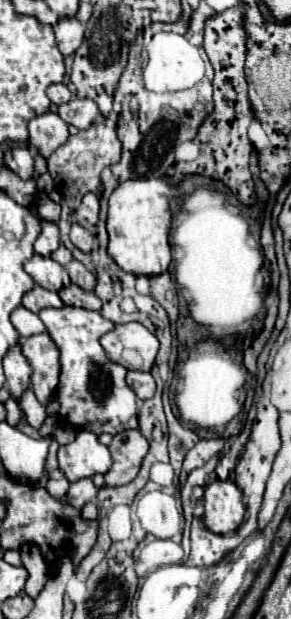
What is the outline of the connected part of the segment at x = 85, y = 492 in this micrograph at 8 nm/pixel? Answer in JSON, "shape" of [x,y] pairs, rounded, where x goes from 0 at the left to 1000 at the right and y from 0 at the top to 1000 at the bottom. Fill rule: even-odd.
{"shape":[[[275,774],[275,777],[261,777],[261,780],[241,780],[241,790],[234,790],[234,796],[227,796],[227,809],[234,809],[247,819],[275,822],[275,819],[289,819],[302,809],[323,809],[323,806],[330,806],[330,796],[337,796],[337,790],[323,787],[316,774]]]}

